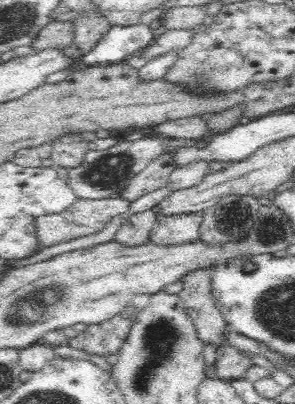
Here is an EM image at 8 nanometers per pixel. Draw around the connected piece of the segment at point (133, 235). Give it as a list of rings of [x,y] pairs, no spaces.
[[[154,208],[128,216],[120,225],[119,230],[115,232],[112,241],[123,246],[131,246],[131,248],[147,244],[156,218],[157,214],[154,214]]]

